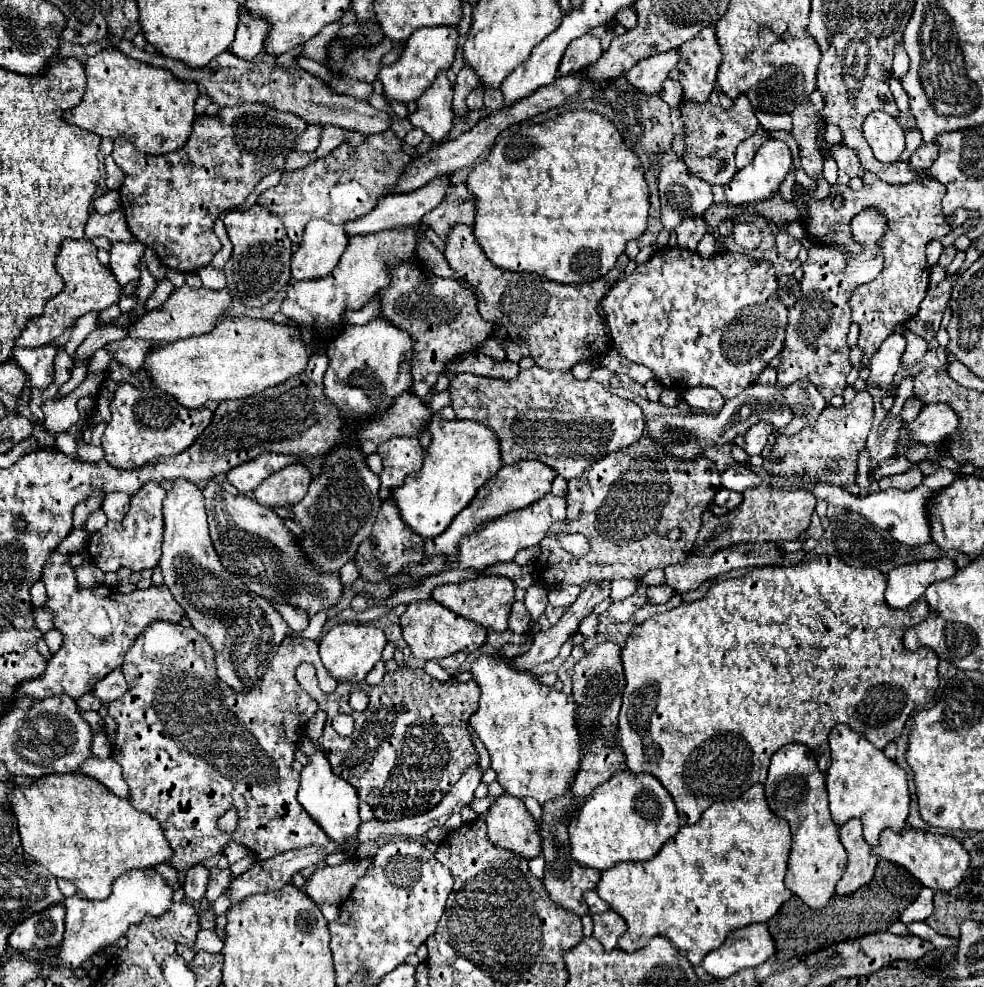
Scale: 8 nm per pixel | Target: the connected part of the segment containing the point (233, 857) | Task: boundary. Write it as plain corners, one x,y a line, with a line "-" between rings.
229,840
229,842
225,844
223,852
225,852
225,856
227,856
227,862
229,862
229,864
235,864
237,860
241,860
241,858
247,854
247,850
245,850
241,844
233,842
233,840

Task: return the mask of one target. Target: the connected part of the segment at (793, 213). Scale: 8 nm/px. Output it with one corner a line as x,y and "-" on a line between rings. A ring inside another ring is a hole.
779,194
771,200
765,200
765,202
757,202
753,204
757,208
757,212
761,212
763,216
771,218
773,222
783,222
785,218
795,218
797,220
797,208
795,208
795,202
785,202

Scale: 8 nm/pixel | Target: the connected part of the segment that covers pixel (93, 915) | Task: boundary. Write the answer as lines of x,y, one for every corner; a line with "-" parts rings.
147,868
131,870
125,876
117,878
107,900
87,900
81,896
65,898
65,934
63,944
59,946
59,958
53,964
63,964
71,970
77,970
81,962
87,960
91,954
111,946
117,938
125,936
131,924
139,924
145,916
159,918
169,912
169,906
173,906
173,892
175,890
169,888
161,874
157,874
153,868

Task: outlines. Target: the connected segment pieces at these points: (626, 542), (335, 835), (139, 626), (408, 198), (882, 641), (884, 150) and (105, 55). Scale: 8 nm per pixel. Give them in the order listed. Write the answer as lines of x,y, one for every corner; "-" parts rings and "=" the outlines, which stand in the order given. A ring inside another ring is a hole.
643,436
639,442
631,444
629,448
617,450
603,460
597,460
585,468
585,472
573,480
569,480
567,500
567,519
557,524
560,532
581,533
589,538
591,550
585,556
567,554
555,540
558,531
555,526
539,544
541,554
537,558
537,574
545,586
557,584
577,584
583,586
587,582
601,582
601,580
617,580
617,578
641,578
651,568
667,568
685,560
689,550
697,540
697,532
701,528
701,514
711,506
713,496
721,490
719,470
715,462
709,458
699,456
694,460
669,460
657,444
651,442
651,436
-
679,526
683,530
681,540
671,542
667,532
=
303,738
303,742
299,744
299,748
309,756
311,764
303,768
301,772
301,786
299,786
299,802
305,808
305,812
319,824
319,828
331,838
331,842
335,842
337,846
345,848
343,852
349,858
357,860
357,830
359,830
359,796
357,790
347,784
345,780
341,780
339,776
335,776
331,772
329,760
325,758
323,750
315,750
315,746
311,744
309,738
=
59,550
49,554
41,580
47,588
47,610
55,612
55,628
63,634
63,646
49,660
43,676
19,684
17,694
27,694
31,698
43,700
55,694
69,694
73,700
79,700
111,670
123,664
123,656
151,622
169,620
177,624
183,618
183,608
165,586
151,586
131,594
119,594
105,584
79,590
69,554
61,554
=
443,174
443,176
437,176
433,178
427,186
415,190
415,192
409,192
409,194
389,194
389,196
383,196
377,200
377,206
373,208
373,212
369,212
367,216
363,218
357,218
357,220
351,220
351,222
345,222
343,228
349,236
361,236
361,234
373,234
373,232
379,232
379,230
391,230
391,228
397,228
397,226
411,226
411,224
417,224
423,214
431,212
433,208
437,208
443,198
447,196
447,188
449,188
449,174
=
817,556
813,560
795,564
795,566
763,566
755,568
753,572
741,576
741,578
729,578
721,582
713,582
707,594
697,600
697,602
683,602
681,606
655,614
647,618
643,624
635,626
633,632
627,638
627,644
623,648
623,668
625,668
625,678
627,686
623,692
623,706
619,714
619,724
617,732
621,736
621,748
627,756
627,768
633,774
639,772
649,772
653,774
665,790
673,796
681,824
691,826
695,824
703,810
707,810
711,804
717,802
731,802
739,798
747,788
753,784
763,784
767,778
767,768
769,768
769,758
785,744
789,742
799,742
809,746
815,752
817,764
821,772
827,772
831,758
829,758
829,746
827,746
827,736
835,724
847,724
861,736
865,736
875,748
883,750
889,742
893,742
905,722
911,718
911,714
923,706
929,704
935,696
939,678
937,678
937,656
929,648
921,648
917,652
909,652
903,648
903,634
907,628
919,624
921,620
927,618
929,606
923,600
917,600
917,604
911,604
909,608
903,610
893,610
887,606
883,592
885,592
885,576
877,568
855,568
847,566
835,556
=
871,112
865,118
863,136
881,162
897,162
905,150
905,132
895,118
885,112
=
103,50
87,58
85,70
87,70
87,90
85,90
81,104
65,112
65,120
69,124
89,130
101,138
125,138
139,152
151,154
151,156
159,156
159,154
167,154
171,150
183,148
185,140
189,140
191,130
193,130
193,120
195,120
193,106
199,96
197,84
179,82
169,70
155,68
139,60
127,58
119,50

